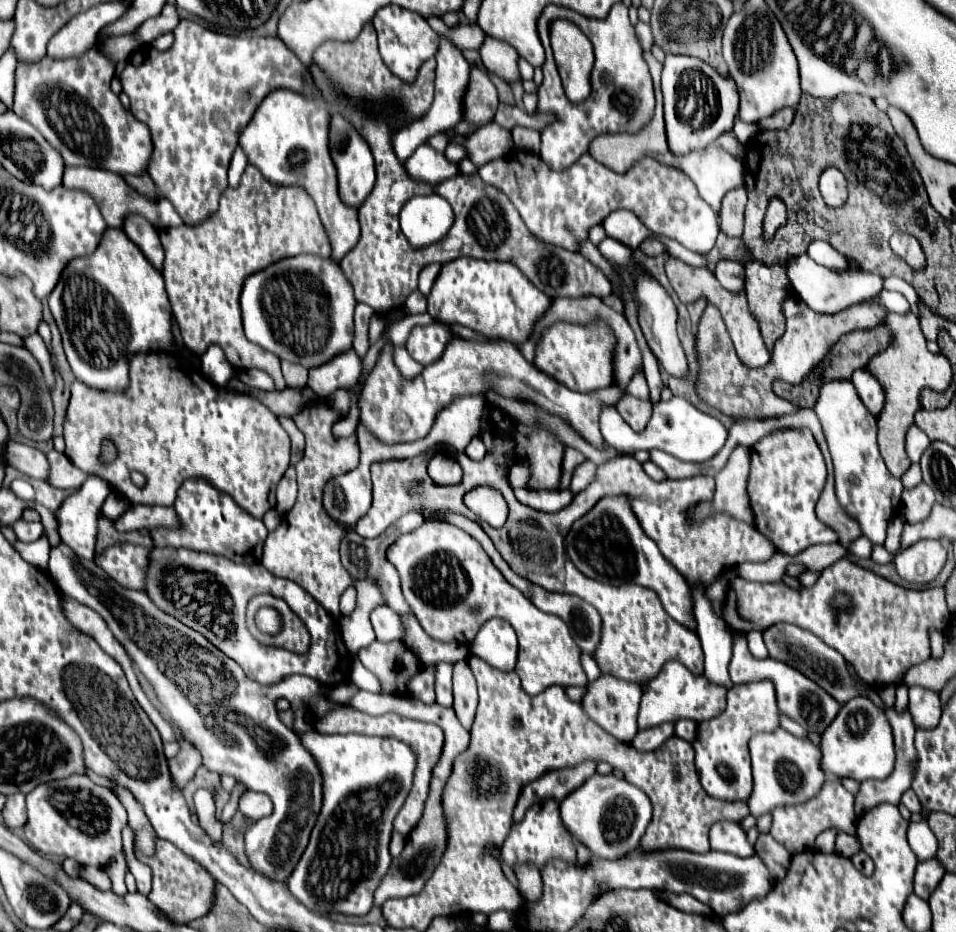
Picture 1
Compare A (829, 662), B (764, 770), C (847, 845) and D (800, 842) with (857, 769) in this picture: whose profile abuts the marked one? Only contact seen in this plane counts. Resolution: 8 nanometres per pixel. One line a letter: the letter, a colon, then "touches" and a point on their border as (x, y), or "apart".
A: touches (854, 698)
B: touches (819, 761)
C: apart
D: touches (834, 776)

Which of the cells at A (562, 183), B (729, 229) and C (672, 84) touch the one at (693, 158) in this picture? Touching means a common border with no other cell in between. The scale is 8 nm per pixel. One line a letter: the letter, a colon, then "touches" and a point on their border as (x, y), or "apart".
A: touches (690, 178)
B: touches (724, 196)
C: touches (689, 150)

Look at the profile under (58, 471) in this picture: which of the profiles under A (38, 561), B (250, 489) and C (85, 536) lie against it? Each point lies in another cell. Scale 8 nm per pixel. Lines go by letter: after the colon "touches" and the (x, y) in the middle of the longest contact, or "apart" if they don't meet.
A: apart
B: touches (74, 464)
C: touches (81, 486)

